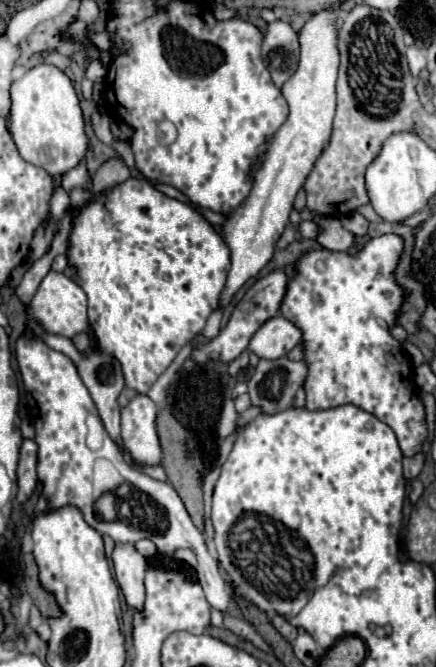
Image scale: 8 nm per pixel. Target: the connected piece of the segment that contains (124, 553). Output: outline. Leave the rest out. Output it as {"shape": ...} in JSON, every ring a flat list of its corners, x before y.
{"shape":[[116,545,114,553,114,571,116,571,116,581,124,593,128,609,140,611,144,609,144,573,148,567,148,561,132,547,132,545]]}

